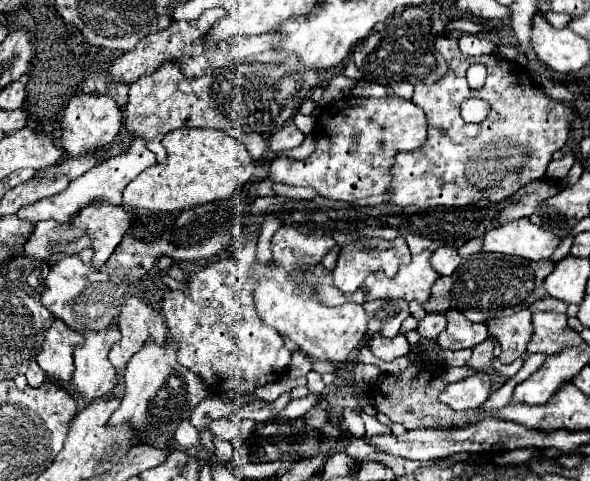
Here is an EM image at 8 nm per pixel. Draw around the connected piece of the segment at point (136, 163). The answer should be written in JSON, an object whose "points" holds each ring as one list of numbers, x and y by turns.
{"points":[[137,140,137,142,131,142,127,154,121,154,121,156,115,156,115,158,109,158,101,164,97,164,95,168,91,168,89,172,85,172,83,176,79,176,77,180,73,180,65,192,59,192,51,198,43,198,39,202,33,202,29,206,23,206,17,216,23,218,23,220,29,220,33,224,37,224,39,220,47,220,47,218,53,218,57,222,69,222,79,210,83,210,85,206,89,206,91,202,97,202,97,200,105,200,105,202,111,202,111,204,121,204,121,196,123,196,123,190,125,186,135,178,139,176,145,168,149,168,151,164,155,162,155,154,145,146,145,142]]}

